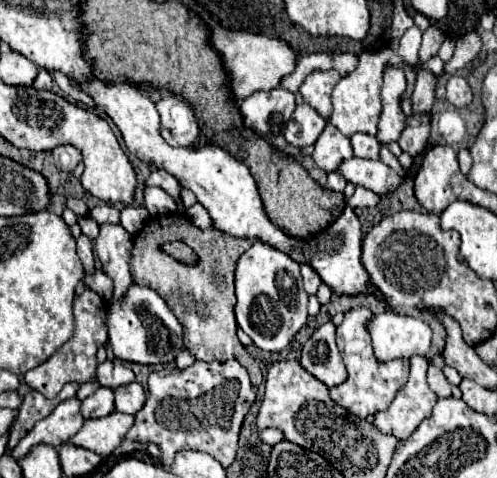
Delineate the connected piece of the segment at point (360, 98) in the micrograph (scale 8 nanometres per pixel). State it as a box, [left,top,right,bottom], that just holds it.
[329,27,421,137]

